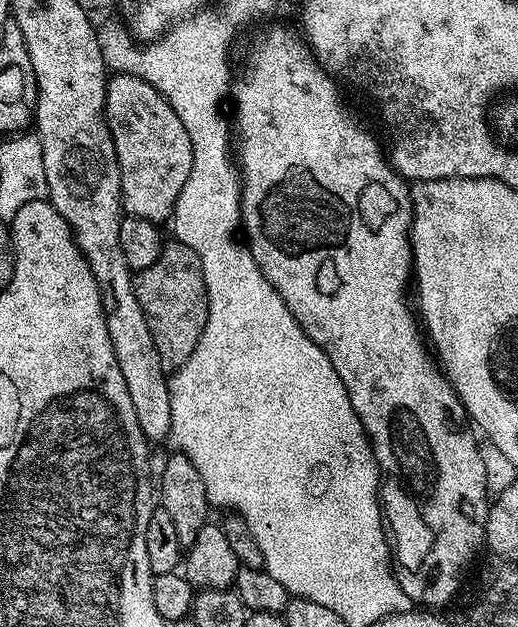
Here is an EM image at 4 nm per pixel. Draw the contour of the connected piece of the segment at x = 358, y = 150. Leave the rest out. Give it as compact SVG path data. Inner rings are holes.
M272 27L272 28L270 28L270 29L269 29L269 31L268 31L268 32L266 32L266 33L265 33L265 35L264 35L264 36L262 36L262 37L261 37L261 39L260 39L260 40L258 40L258 41L257 41L257 43L256 43L256 63L252 63L252 64L250 64L250 65L249 65L249 67L248 67L248 68L246 68L246 69L245 69L245 71L244 71L244 80L242 80L242 81L241 81L241 83L240 83L240 84L238 84L238 83L239 83L239 82L237 82L237 83L236 83L236 84L235 84L235 87L234 87L234 99L235 99L235 95L236 95L236 119L235 119L235 115L234 115L234 131L235 131L235 134L236 134L236 131L237 131L237 133L238 133L238 134L240 134L240 155L239 155L239 151L238 151L238 174L239 174L239 176L240 176L240 182L241 182L241 184L240 184L240 222L241 222L241 224L242 224L242 235L243 235L243 238L244 238L244 239L245 239L245 240L246 240L246 246L247 246L247 248L248 248L248 250L249 250L249 251L251 251L251 253L252 253L252 256L253 256L253 257L254 257L254 261L255 261L255 262L256 262L256 264L257 264L257 265L258 265L258 269L262 269L262 273L263 273L263 274L264 274L264 276L266 276L266 277L267 277L267 279L268 279L268 280L269 280L269 281L270 281L270 285L274 285L274 289L278 289L278 293L279 293L279 294L280 294L280 296L281 296L281 297L282 297L282 301L286 301L286 305L287 305L287 306L288 306L288 308L289 308L289 309L290 309L290 313L294 313L294 317L295 317L295 318L296 318L296 319L297 319L297 320L298 320L298 321L299 321L299 323L300 323L300 328L302 328L302 330L304 330L304 332L305 332L305 333L306 333L306 334L308 334L308 336L310 336L310 337L311 337L311 338L312 338L312 339L313 339L313 341L314 341L314 342L316 342L316 344L317 344L317 345L319 345L319 347L321 347L321 349L323 349L323 351L324 351L324 352L326 352L326 354L327 354L327 355L328 355L328 361L329 361L329 362L330 362L330 363L332 363L332 364L333 364L333 365L334 365L334 369L335 369L335 370L336 370L336 372L337 372L337 373L338 373L338 377L339 377L339 378L340 378L340 380L341 380L341 381L342 381L342 385L346 385L346 389L347 389L347 390L348 390L348 396L349 396L349 397L350 397L350 405L354 405L354 413L358 413L358 417L359 417L359 418L360 418L360 420L361 420L361 421L362 421L362 425L363 425L363 426L364 426L364 431L365 431L365 433L366 433L366 434L368 434L368 439L369 439L369 441L371 441L371 442L372 442L372 452L373 452L373 453L374 453L374 457L375 457L375 458L376 458L376 464L377 464L377 465L378 465L378 466L379 466L379 467L380 467L380 493L379 493L379 496L378 496L378 499L379 499L379 502L380 502L380 503L381 503L381 504L382 504L382 514L383 514L383 516L384 516L384 518L385 518L385 520L386 520L386 527L387 527L387 530L388 530L388 531L389 531L389 532L390 532L390 543L391 543L391 546L392 546L392 547L393 547L393 548L394 548L394 563L395 563L395 567L394 567L394 574L395 574L395 576L396 576L396 580L397 580L397 581L398 581L398 585L399 585L399 586L400 586L400 588L401 588L401 589L402 589L402 593L406 593L406 597L407 597L407 598L408 598L408 599L411 599L411 600L412 600L412 602L413 602L413 604L416 604L416 605L419 605L419 606L420 606L420 607L421 607L421 608L424 608L424 609L440 609L440 608L436 608L436 607L444 607L444 606L446 606L446 605L447 605L447 603L448 603L448 602L450 602L450 601L451 601L451 599L452 599L452 598L454 598L454 597L455 597L455 595L456 595L456 594L458 594L458 593L459 593L459 591L460 591L460 582L462 582L462 581L463 581L463 579L464 579L464 574L466 574L466 573L467 573L467 571L468 571L468 566L470 566L470 565L471 565L471 563L472 563L472 558L474 558L474 557L475 557L475 555L476 555L476 554L478 554L478 553L479 553L479 551L480 551L480 554L481 554L481 551L482 551L482 548L483 548L483 547L484 547L484 546L485 546L485 543L486 543L486 528L487 528L487 526L488 526L488 509L489 509L489 506L490 506L490 492L489 492L489 489L488 489L488 486L487 486L487 485L486 485L486 469L485 469L485 468L484 468L484 467L483 467L483 466L482 466L482 457L481 457L481 456L480 456L480 443L479 443L479 442L478 442L478 439L475 439L475 437L474 437L474 436L472 436L472 435L471 435L471 433L470 433L470 432L468 432L468 431L467 431L467 429L466 429L466 428L464 428L464 419L465 419L465 423L466 423L466 407L465 407L465 404L464 404L464 407L463 407L463 405L462 405L462 404L460 404L460 399L459 399L459 397L458 397L458 396L456 396L456 391L455 391L455 389L454 389L454 388L452 388L452 387L451 387L451 385L450 385L450 384L448 384L448 379L447 379L447 377L446 377L446 376L444 376L444 375L443 375L443 373L442 373L442 372L440 372L440 371L439 371L439 369L438 369L438 368L436 368L436 363L437 363L437 360L436 360L436 359L435 359L435 358L433 358L433 359L434 359L434 360L432 360L432 359L431 359L431 357L430 357L430 356L428 356L428 347L427 347L427 345L426 345L426 344L424 344L424 339L423 339L423 337L422 337L422 336L420 336L420 327L421 327L421 324L420 324L420 323L419 323L419 322L418 322L418 319L417 319L417 316L416 316L416 315L415 315L415 314L414 314L414 311L413 311L413 315L414 315L414 316L412 316L412 311L411 311L411 309L410 309L410 308L408 308L408 291L409 291L409 295L410 295L410 280L411 280L411 279L412 279L412 278L413 278L413 275L414 275L414 264L413 264L413 262L412 262L412 236L411 236L411 234L410 234L410 232L411 232L411 229L412 229L412 192L411 192L411 190L410 190L410 187L409 187L409 184L408 184L408 183L407 183L407 182L406 182L406 180L405 180L405 179L403 179L403 177L402 177L402 176L400 176L400 175L399 175L399 174L398 174L398 172L396 172L396 170L395 170L395 169L393 169L393 168L392 168L392 164L391 164L391 162L390 162L390 160L389 160L389 158L388 158L388 156L387 156L387 154L386 154L386 151L385 151L385 148L384 148L384 147L383 147L383 146L382 146L382 143L381 143L381 140L380 140L380 143L379 143L379 141L378 141L378 140L376 140L376 139L375 139L375 137L374 137L374 136L372 136L372 135L371 135L371 133L370 133L370 132L368 132L368 131L367 131L367 129L366 129L366 128L364 128L364 127L360 127L360 123L359 123L359 121L358 121L358 120L356 120L356 119L340 119L340 95L339 95L339 93L338 93L338 92L336 92L336 87L335 87L335 85L336 85L336 86L337 86L337 84L336 84L336 83L335 83L335 82L334 82L334 79L333 79L333 76L331 76L331 75L329 75L329 74L328 74L328 72L327 72L327 71L325 71L325 70L324 70L324 68L323 68L323 67L321 67L321 66L320 66L320 64L319 64L319 62L318 62L318 60L317 60L317 58L316 58L316 56L315 56L315 55L313 55L313 54L312 54L312 49L311 49L311 47L309 47L309 46L308 46L308 44L307 44L307 42L305 42L305 40L304 40L304 39L303 39L303 38L301 38L301 36L300 36L300 35L299 35L299 34L297 34L297 32L296 32L296 35L295 35L295 33L294 33L294 32L292 32L292 31L287 31L287 29L286 29L286 28L284 28L284 27Z

